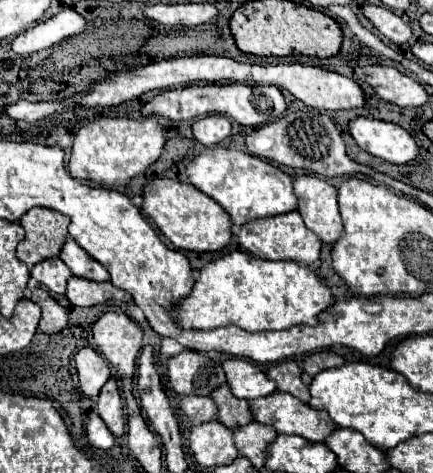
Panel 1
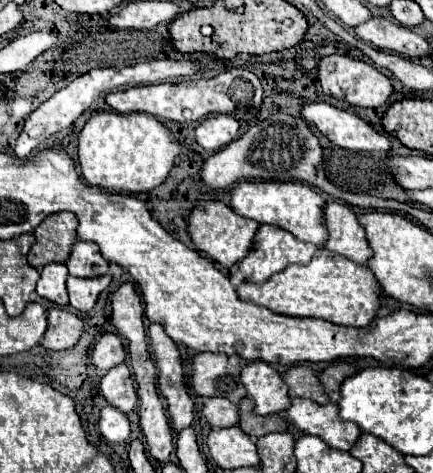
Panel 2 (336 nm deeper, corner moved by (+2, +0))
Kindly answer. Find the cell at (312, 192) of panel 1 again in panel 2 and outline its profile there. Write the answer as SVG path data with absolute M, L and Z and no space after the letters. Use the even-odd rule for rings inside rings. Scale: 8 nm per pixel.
M328 202L324 208L324 218L328 228L328 240L324 242L324 248L346 256L356 264L366 264L366 260L372 256L372 250L352 208L342 202Z

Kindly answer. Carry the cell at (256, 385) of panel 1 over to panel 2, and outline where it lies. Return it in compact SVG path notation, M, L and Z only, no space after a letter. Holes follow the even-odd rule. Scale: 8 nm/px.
M248 362L242 368L240 380L248 392L248 396L254 400L256 414L278 414L290 406L288 398L288 386L284 384L278 370L274 370L266 362Z

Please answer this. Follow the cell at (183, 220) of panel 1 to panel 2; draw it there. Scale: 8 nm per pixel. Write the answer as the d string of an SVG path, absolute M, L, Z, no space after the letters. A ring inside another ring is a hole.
M206 200L206 208L192 208L186 224L188 224L186 230L188 230L188 236L194 244L194 248L226 268L230 268L232 264L236 264L238 260L242 260L248 254L248 250L252 248L252 242L254 242L254 234L260 226L254 220L238 216L232 208L228 208L220 200Z

